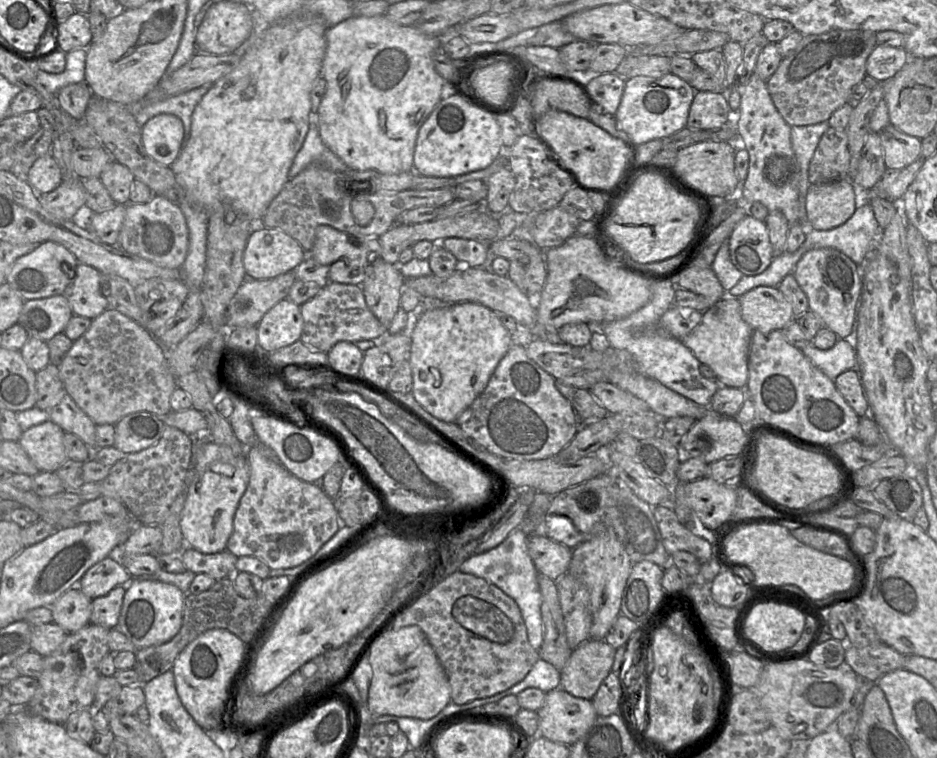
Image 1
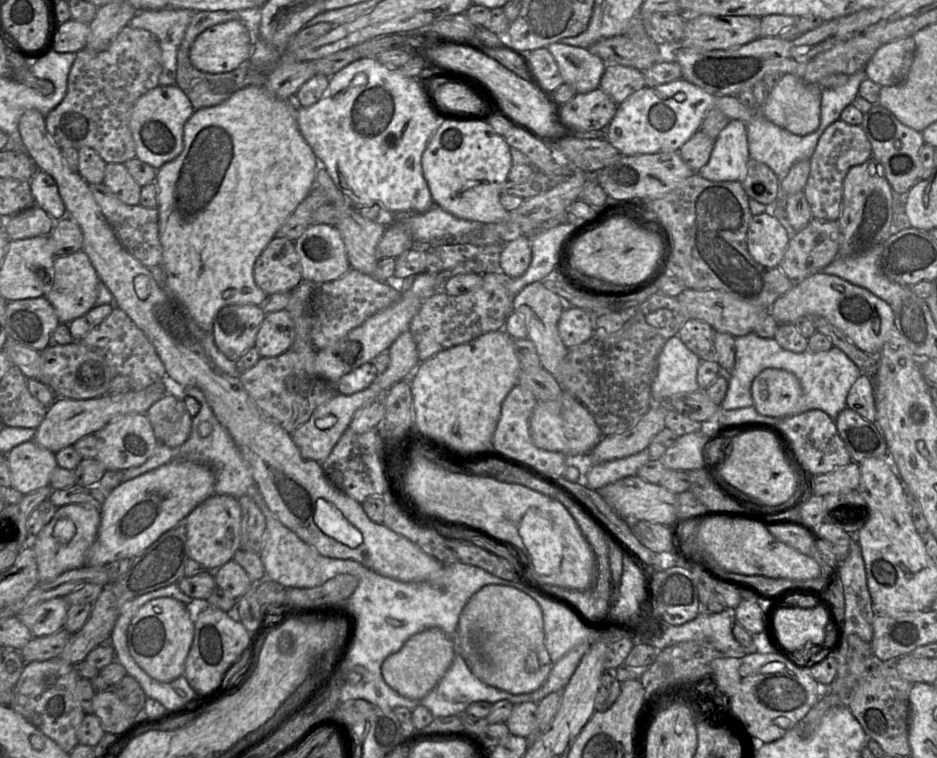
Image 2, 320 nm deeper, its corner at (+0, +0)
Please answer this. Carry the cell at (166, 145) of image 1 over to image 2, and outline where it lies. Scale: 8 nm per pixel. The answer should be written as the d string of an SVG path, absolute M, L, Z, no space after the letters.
M158 85L143 94L134 104L129 122L136 157L157 170L175 159L183 150L184 125L194 111L190 100L177 85Z

